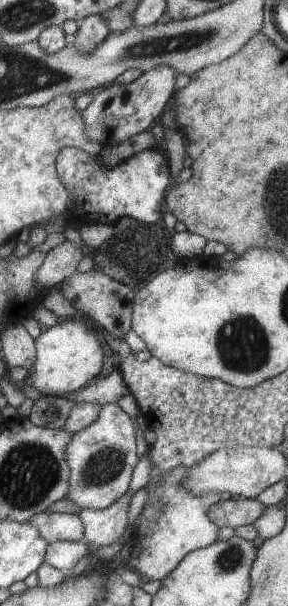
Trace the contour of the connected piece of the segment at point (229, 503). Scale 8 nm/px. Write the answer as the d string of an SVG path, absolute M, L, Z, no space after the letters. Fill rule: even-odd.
M229 498L213 504L208 509L208 516L209 520L219 528L224 526L235 528L238 525L253 523L265 509L266 506L256 498Z

